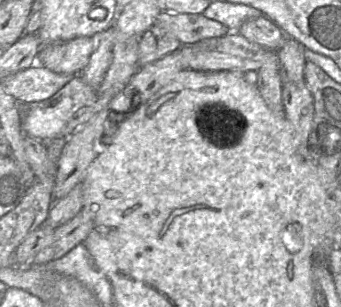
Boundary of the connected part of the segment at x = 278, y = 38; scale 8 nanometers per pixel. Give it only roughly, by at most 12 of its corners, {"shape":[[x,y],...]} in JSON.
{"shape":[[265,16],[247,20],[238,34],[277,51],[286,34]]}

